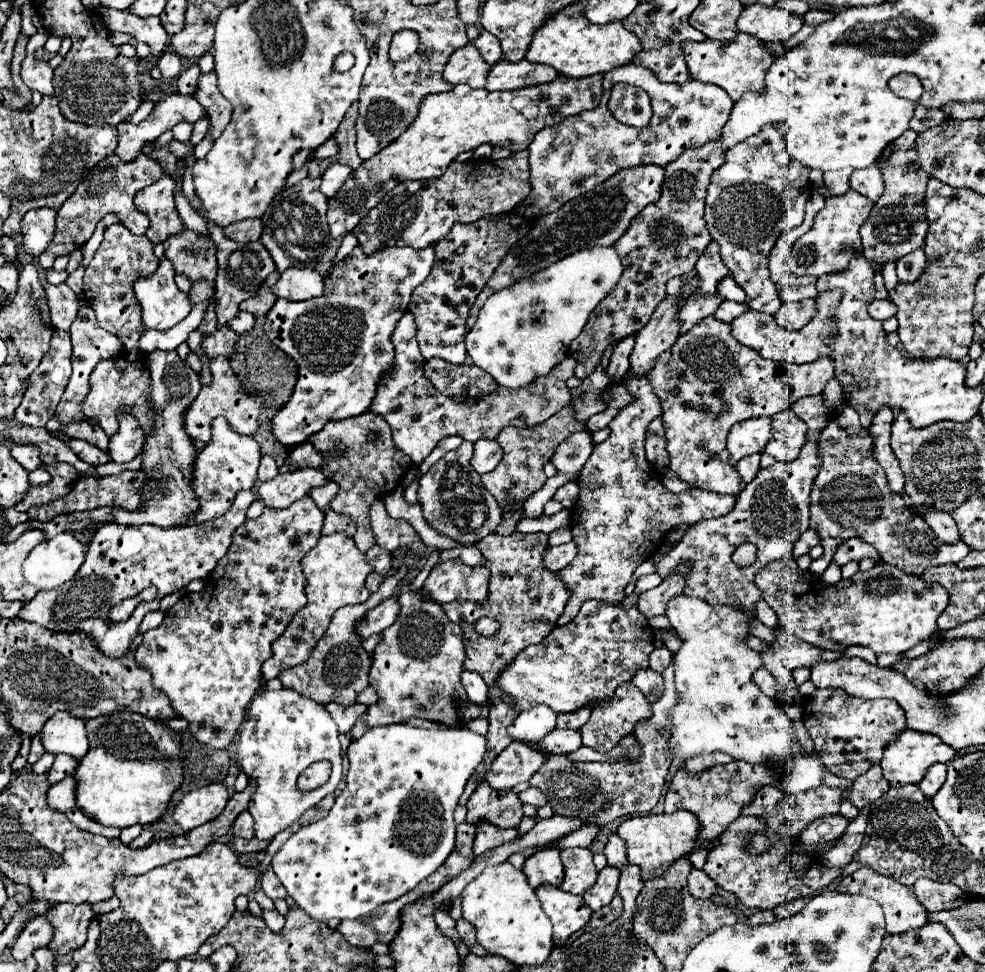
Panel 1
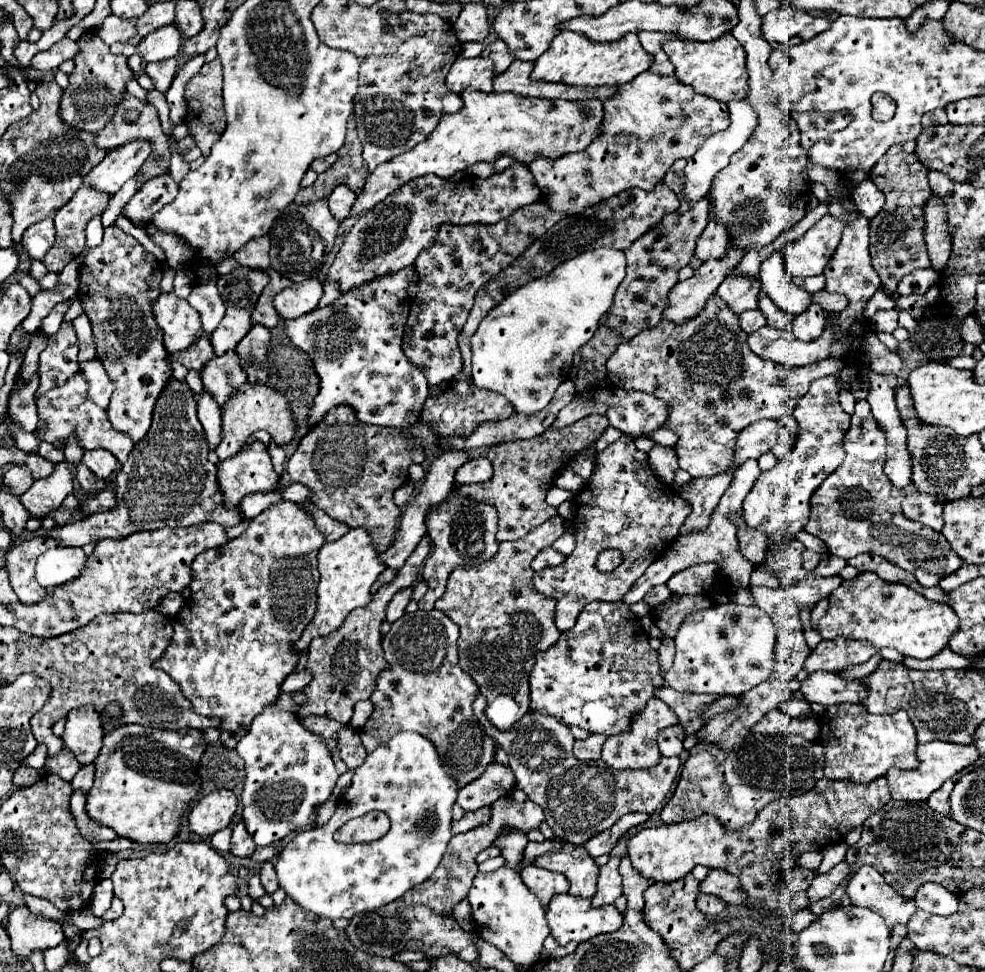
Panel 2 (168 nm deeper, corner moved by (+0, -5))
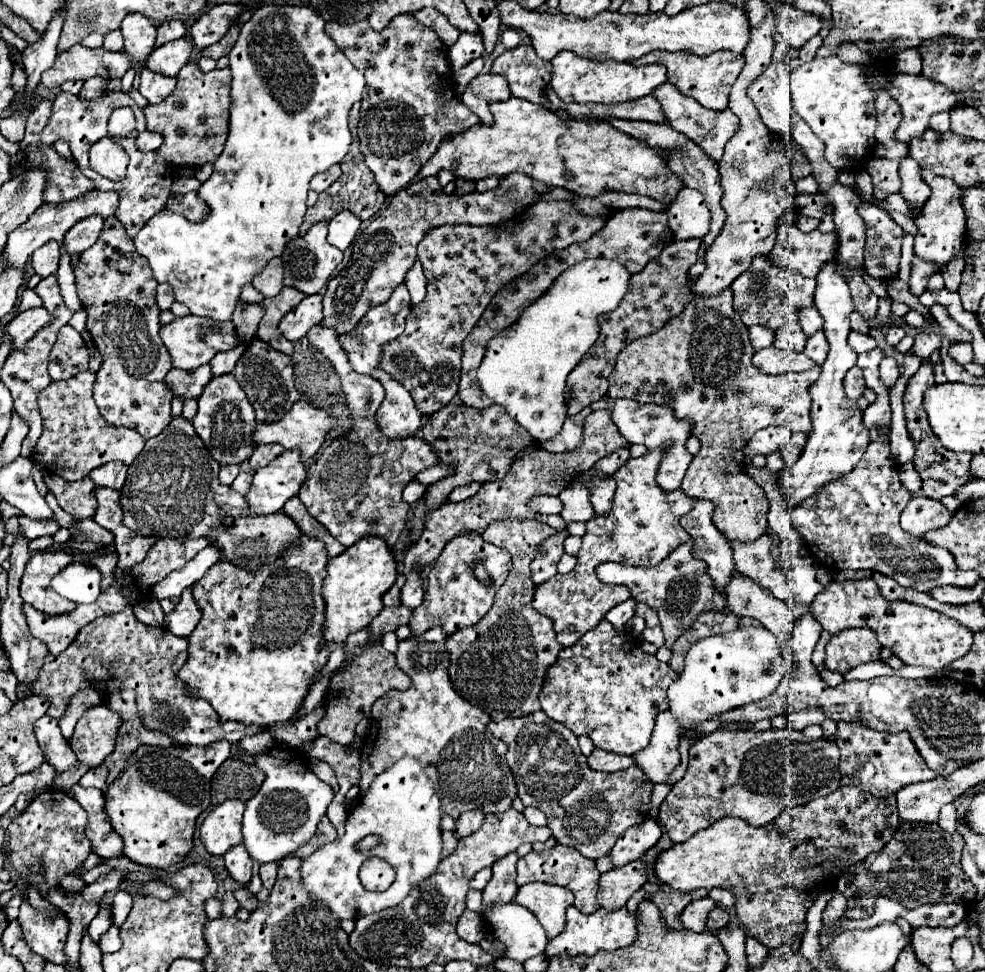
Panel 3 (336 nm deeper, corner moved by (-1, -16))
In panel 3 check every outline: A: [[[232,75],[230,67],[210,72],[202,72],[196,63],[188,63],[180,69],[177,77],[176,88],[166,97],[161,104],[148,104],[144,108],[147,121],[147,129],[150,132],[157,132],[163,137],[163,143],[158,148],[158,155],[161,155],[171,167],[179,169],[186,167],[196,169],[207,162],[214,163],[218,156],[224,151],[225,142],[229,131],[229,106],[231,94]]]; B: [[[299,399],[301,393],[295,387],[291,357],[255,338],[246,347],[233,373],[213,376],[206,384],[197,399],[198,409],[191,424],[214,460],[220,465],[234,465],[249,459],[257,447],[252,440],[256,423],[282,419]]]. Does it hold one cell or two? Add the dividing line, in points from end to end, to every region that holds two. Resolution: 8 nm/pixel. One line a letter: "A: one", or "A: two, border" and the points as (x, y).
A: one
B: two, border (233, 373), (234, 379), (245, 392), (247, 400), (253, 408), (254, 419), (257, 422)

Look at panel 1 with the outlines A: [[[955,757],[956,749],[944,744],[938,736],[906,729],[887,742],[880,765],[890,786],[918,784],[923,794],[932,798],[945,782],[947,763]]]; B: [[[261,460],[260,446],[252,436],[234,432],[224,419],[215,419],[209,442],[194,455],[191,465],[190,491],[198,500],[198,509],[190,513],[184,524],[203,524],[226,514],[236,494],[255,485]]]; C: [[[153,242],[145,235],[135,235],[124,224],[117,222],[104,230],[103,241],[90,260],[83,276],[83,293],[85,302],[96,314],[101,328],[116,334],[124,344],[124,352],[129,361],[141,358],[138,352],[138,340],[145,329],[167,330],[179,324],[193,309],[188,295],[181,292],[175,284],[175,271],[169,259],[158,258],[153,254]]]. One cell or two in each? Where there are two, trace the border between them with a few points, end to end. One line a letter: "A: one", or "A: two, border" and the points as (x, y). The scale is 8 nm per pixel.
A: two, border (946, 764), (944, 762), (933, 763), (926, 770), (918, 784)
B: one
C: two, border (159, 259), (149, 275), (139, 277), (132, 284), (133, 297), (146, 328)

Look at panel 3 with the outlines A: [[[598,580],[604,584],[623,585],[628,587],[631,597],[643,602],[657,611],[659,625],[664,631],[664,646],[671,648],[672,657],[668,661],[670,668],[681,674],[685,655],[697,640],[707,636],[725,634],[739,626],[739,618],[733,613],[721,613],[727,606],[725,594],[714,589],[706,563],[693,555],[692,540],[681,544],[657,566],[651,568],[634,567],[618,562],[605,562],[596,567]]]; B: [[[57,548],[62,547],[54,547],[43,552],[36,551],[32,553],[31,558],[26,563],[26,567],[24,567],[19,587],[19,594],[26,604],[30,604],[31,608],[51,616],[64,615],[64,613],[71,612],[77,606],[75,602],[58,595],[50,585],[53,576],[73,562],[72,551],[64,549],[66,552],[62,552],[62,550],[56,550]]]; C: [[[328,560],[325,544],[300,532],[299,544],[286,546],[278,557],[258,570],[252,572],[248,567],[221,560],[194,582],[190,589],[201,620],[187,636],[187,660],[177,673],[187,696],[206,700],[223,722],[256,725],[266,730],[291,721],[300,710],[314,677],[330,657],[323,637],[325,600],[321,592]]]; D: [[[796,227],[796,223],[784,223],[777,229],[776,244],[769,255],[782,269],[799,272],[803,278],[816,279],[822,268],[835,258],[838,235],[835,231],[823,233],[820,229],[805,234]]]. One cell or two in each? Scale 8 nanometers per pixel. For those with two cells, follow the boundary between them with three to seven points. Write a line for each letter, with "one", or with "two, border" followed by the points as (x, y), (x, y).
A: two, border (720, 612), (712, 610), (701, 612), (673, 642), (671, 647)
B: one
C: one
D: one

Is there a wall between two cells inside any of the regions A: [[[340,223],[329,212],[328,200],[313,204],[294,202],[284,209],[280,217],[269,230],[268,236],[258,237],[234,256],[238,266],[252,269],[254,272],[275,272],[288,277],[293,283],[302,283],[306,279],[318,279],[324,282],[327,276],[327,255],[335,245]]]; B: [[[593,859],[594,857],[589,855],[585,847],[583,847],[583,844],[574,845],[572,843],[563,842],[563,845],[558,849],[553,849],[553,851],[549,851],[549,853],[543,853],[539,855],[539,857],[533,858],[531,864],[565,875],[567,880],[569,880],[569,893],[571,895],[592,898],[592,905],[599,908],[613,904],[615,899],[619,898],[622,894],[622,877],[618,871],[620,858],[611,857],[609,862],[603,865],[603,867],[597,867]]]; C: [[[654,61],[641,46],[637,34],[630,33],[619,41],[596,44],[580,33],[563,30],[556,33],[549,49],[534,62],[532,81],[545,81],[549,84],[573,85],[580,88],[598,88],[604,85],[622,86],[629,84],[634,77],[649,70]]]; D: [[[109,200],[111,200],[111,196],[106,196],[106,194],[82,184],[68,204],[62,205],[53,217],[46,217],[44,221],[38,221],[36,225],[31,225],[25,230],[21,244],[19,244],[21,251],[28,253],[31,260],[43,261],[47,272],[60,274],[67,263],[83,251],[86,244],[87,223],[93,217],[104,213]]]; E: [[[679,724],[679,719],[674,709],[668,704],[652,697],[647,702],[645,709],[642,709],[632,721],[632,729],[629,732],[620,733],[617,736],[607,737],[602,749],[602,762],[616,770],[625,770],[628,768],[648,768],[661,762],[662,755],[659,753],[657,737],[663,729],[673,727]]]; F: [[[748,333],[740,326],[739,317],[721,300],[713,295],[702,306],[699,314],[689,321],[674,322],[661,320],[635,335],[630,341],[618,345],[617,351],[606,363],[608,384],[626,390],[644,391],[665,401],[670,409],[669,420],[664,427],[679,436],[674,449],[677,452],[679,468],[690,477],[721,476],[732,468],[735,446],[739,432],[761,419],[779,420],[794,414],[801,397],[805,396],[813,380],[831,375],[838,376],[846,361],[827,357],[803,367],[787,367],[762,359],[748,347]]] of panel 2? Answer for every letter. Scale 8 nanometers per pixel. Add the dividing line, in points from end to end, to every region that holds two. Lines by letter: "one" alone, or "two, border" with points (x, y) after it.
A: two, border (268, 235), (268, 252), (270, 269)
B: two, border (600, 867), (597, 875), (596, 890), (592, 898)
C: one
D: two, border (53, 217), (55, 238), (43, 260)
E: one
F: one

